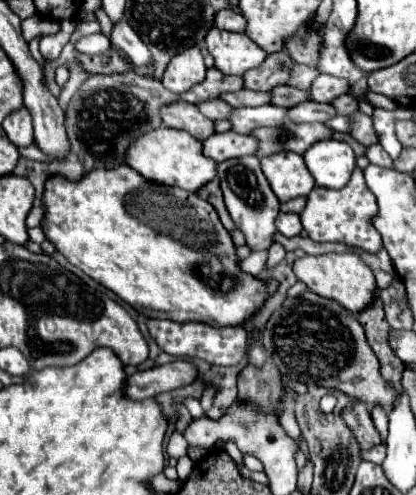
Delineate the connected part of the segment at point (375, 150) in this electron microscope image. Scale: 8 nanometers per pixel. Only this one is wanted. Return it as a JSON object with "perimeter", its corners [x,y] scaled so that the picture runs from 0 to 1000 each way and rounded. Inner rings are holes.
{"perimeter":[[[909,293],[885,297],[880,317],[889,321],[889,329],[904,329],[913,337],[938,337],[942,341],[942,333],[947,333],[947,325],[938,321],[938,313],[928,313],[928,305],[918,305],[918,297],[909,297]]]}

